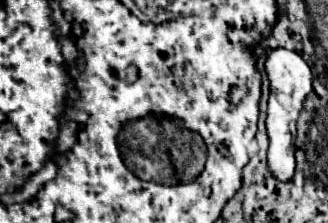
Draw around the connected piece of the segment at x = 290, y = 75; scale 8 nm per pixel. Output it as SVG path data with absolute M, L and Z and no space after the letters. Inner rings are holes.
M274 48L268 50L268 58L264 62L268 80L270 80L270 98L268 98L268 136L270 136L270 148L268 148L268 166L270 172L286 182L294 174L294 138L296 138L296 120L302 110L302 102L312 90L312 72L308 64L302 60L300 54L286 50L286 48Z

